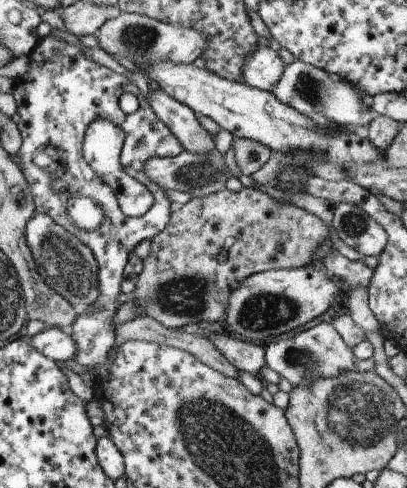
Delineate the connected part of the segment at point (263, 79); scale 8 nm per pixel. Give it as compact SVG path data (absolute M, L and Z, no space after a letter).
M258 45L241 66L241 79L248 86L271 92L284 72L280 55L269 46Z

